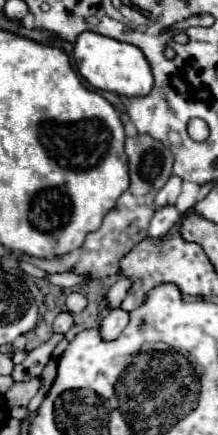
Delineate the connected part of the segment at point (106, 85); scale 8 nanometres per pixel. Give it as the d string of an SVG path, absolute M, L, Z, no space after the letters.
M84 31L78 35L76 43L74 43L74 61L76 61L76 69L78 73L96 89L100 91L112 91L118 95L126 95L126 97L138 97L138 95L146 95L152 89L152 71L150 65L144 57L144 53L130 45L130 43L122 43L92 31Z

